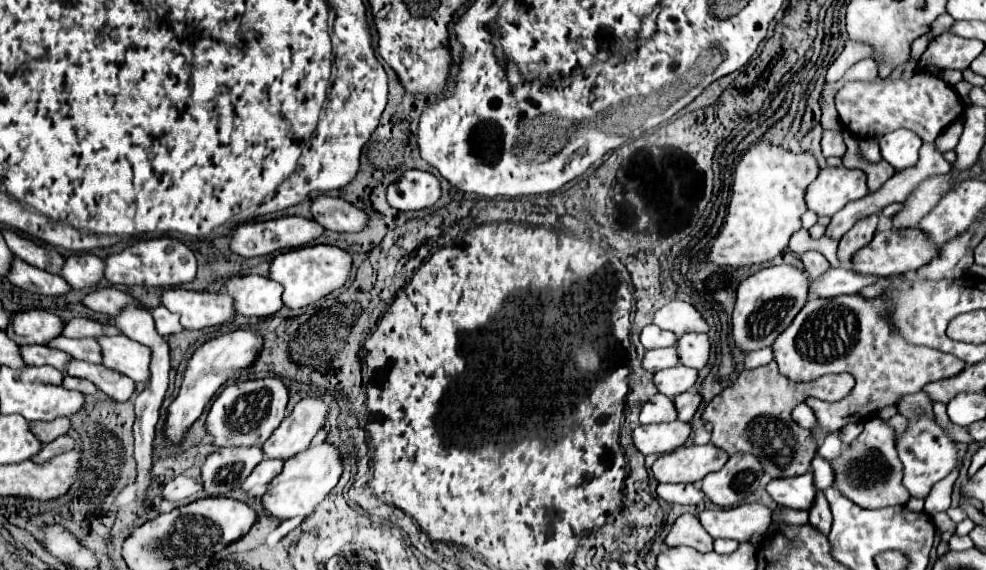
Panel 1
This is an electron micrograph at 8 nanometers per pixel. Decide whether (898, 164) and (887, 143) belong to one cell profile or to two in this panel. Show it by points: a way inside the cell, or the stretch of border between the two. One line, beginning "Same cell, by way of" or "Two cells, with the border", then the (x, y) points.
Same cell, by way of (894, 154)

